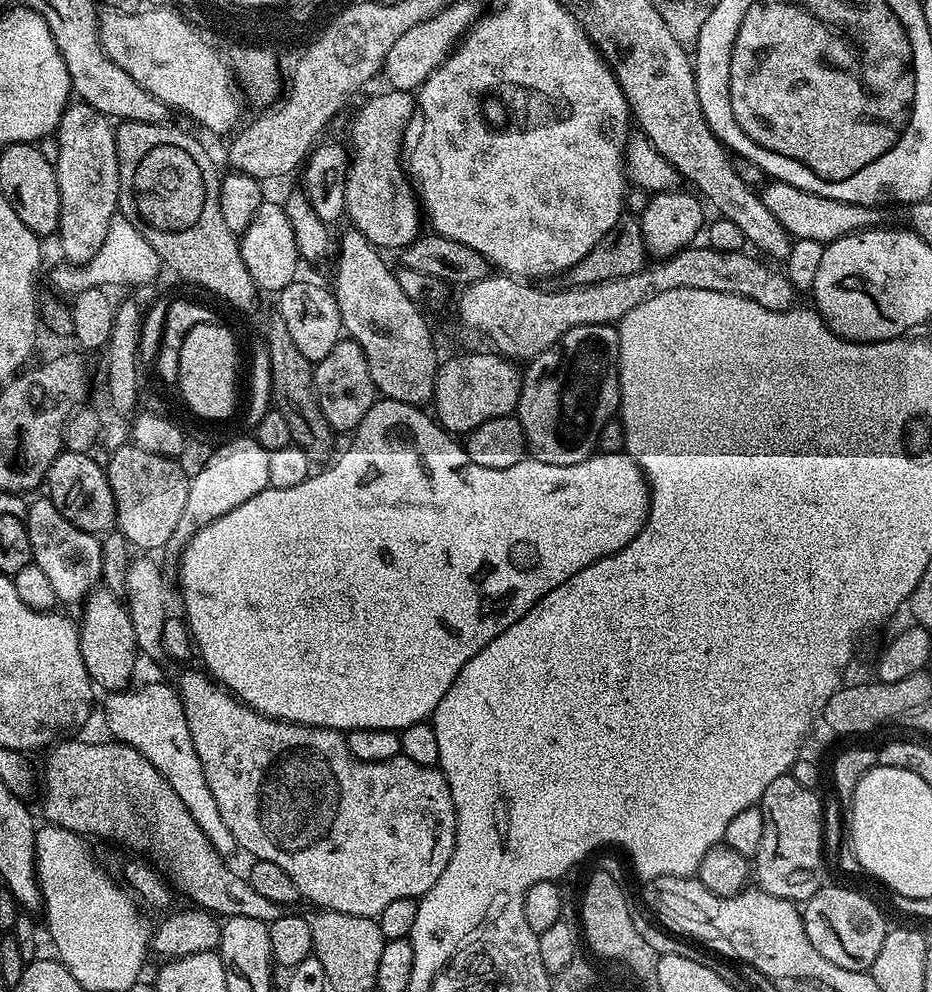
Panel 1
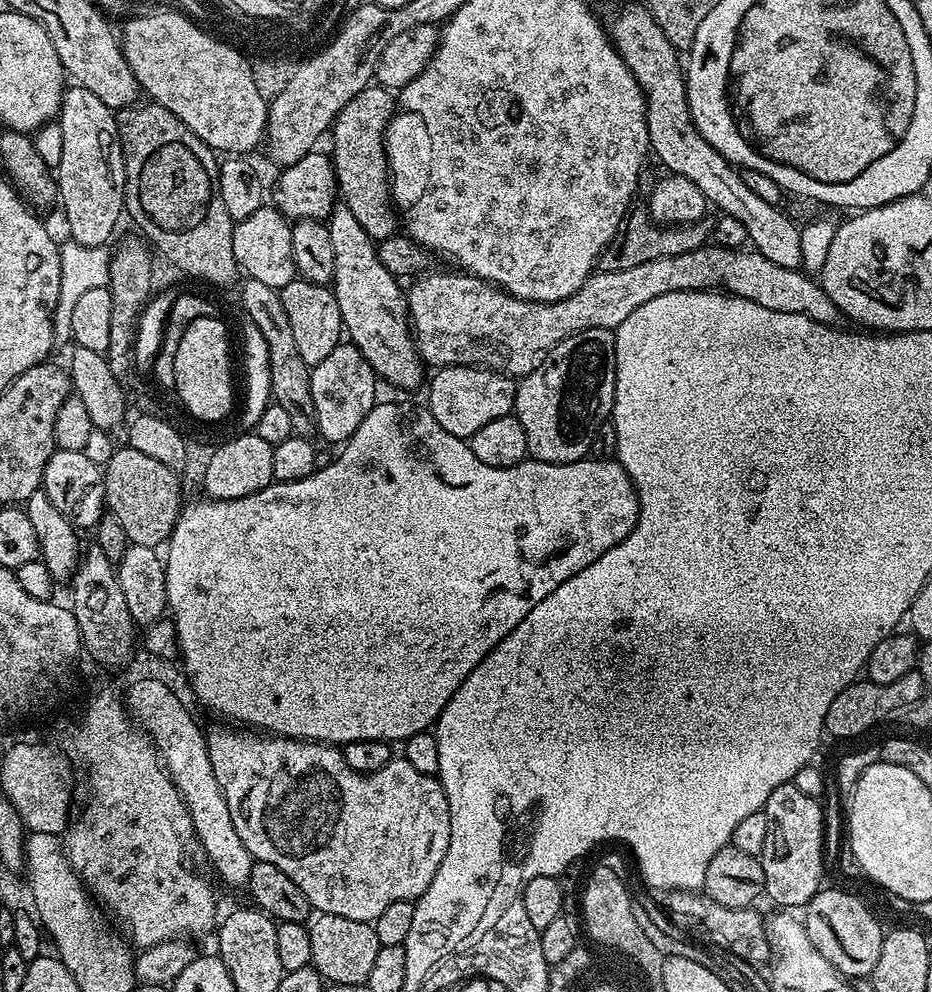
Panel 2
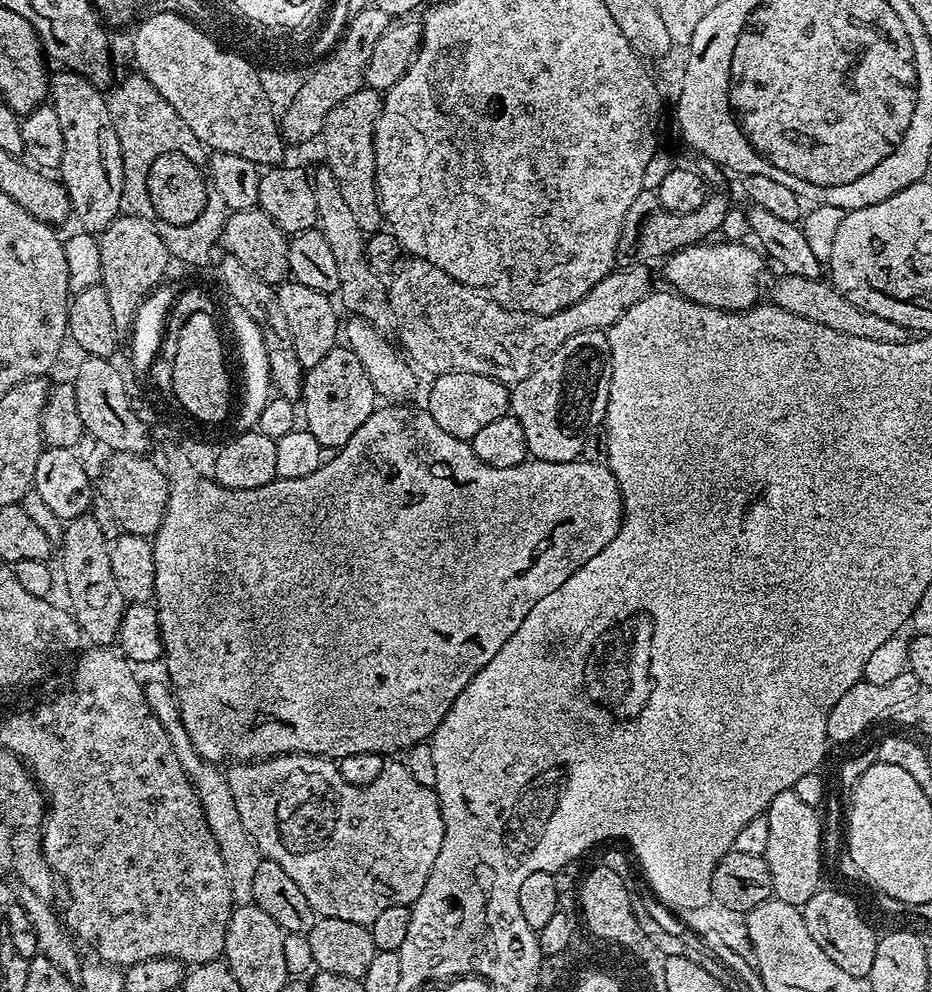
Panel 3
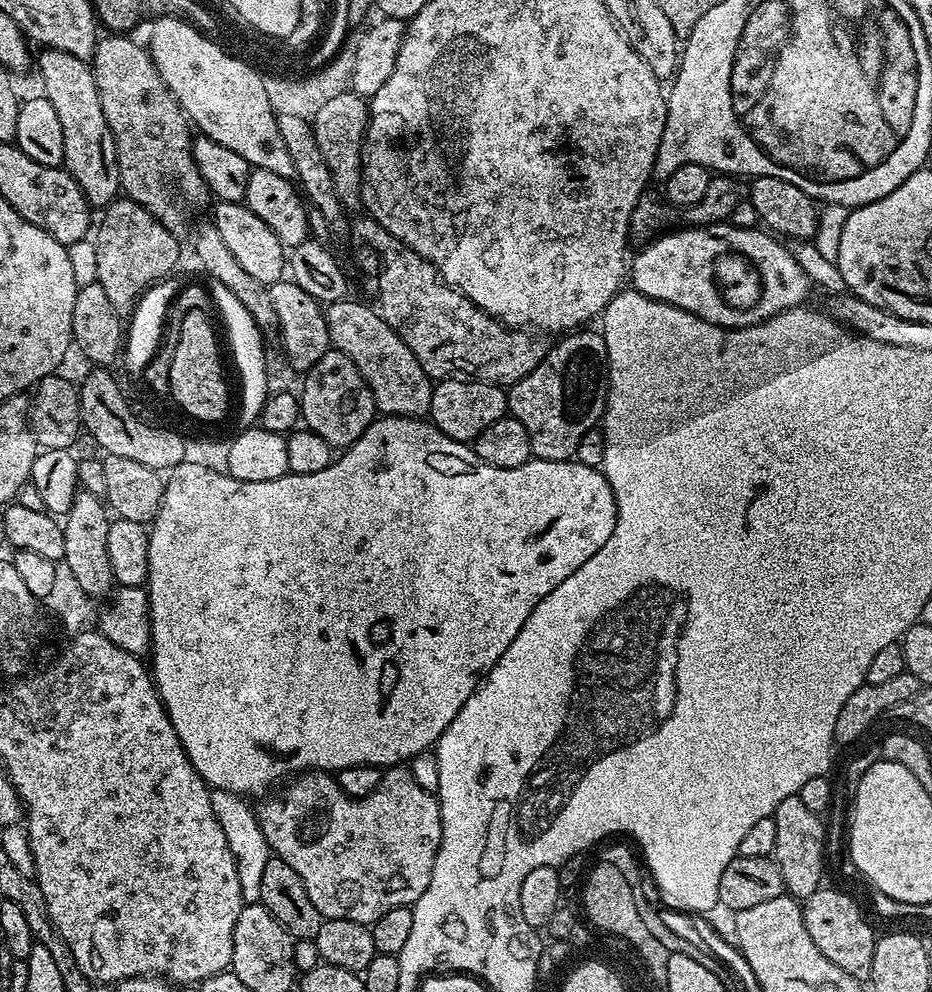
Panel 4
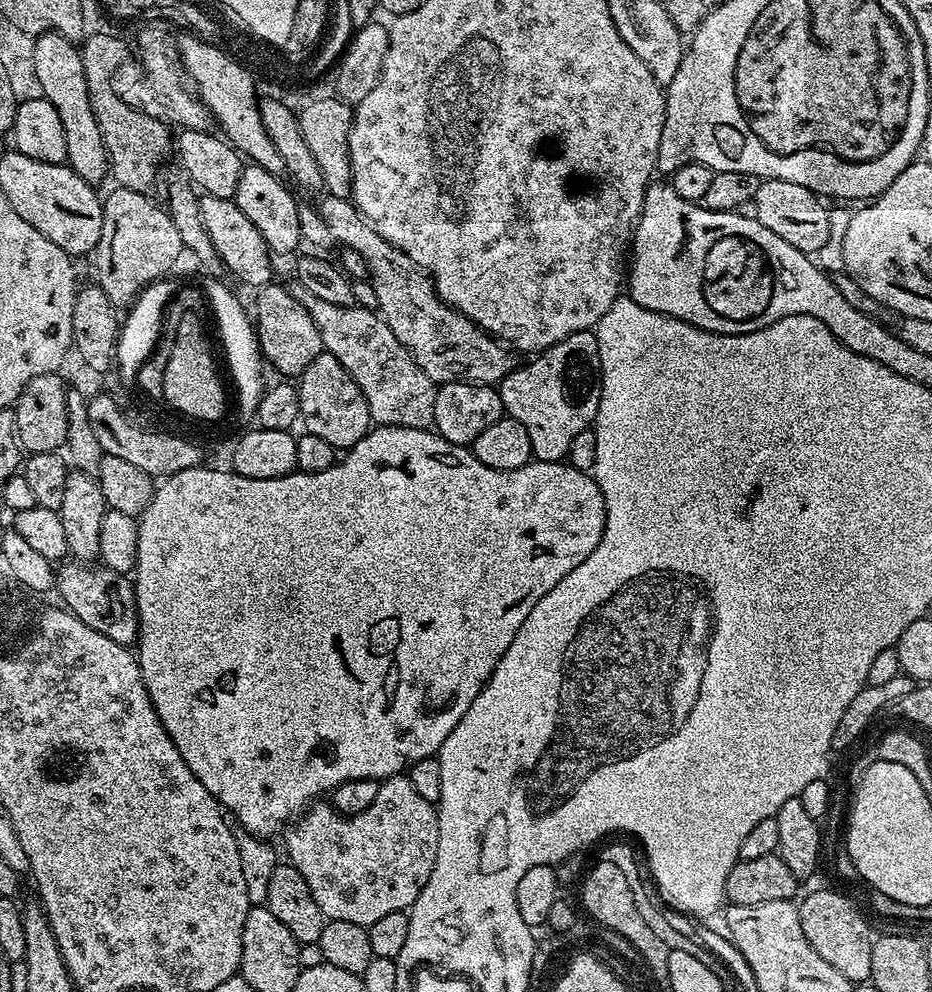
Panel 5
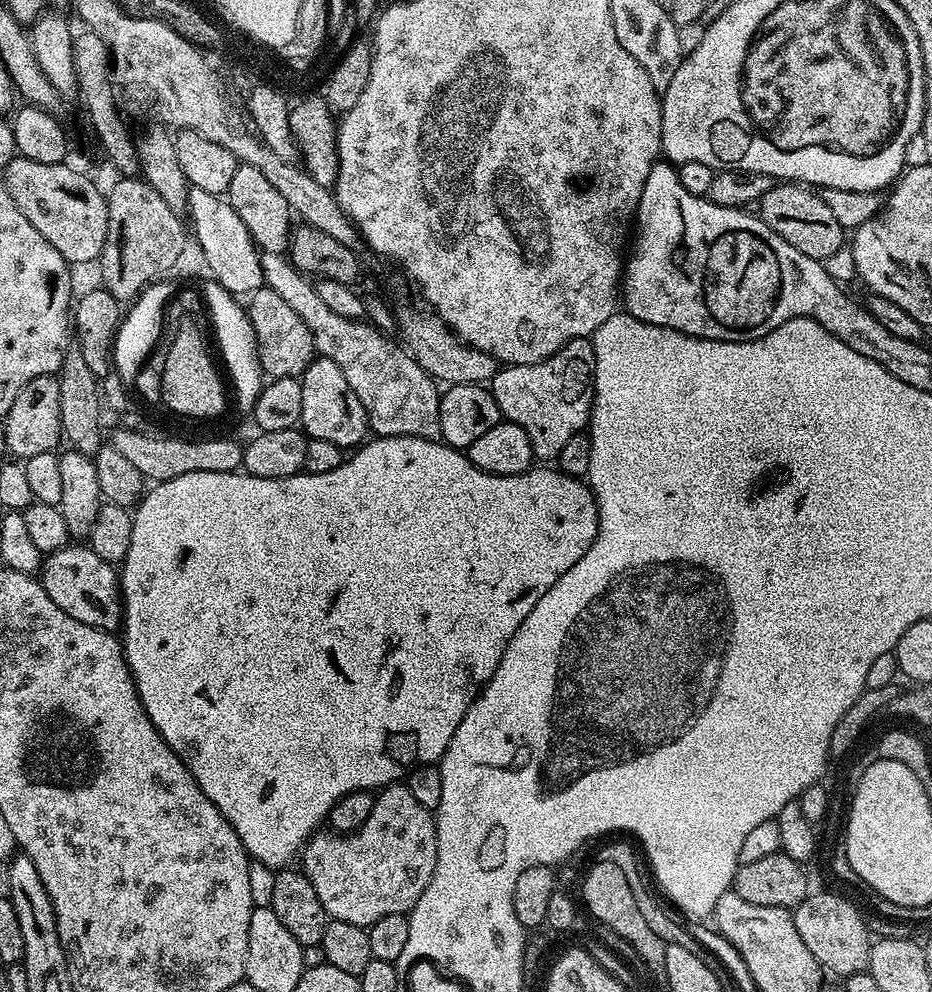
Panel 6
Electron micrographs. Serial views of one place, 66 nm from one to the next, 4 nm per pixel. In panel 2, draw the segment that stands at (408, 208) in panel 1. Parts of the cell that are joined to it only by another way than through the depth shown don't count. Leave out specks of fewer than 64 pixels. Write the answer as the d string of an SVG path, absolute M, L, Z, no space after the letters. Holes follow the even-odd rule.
M369 86L342 106L330 129L330 155L336 167L339 199L348 207L350 214L358 218L362 230L366 230L366 234L376 242L389 239L398 232L398 213L392 203L388 155L384 149L384 132L397 108L397 97L391 91L381 86Z

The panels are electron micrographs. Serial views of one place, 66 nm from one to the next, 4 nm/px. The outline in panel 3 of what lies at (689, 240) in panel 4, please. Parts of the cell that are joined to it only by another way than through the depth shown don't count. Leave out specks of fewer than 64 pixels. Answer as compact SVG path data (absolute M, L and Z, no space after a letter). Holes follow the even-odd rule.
M705 242L678 250L673 256L663 261L664 276L671 287L687 300L698 302L702 306L721 308L723 312L744 312L757 303L756 297L756 252L748 242Z

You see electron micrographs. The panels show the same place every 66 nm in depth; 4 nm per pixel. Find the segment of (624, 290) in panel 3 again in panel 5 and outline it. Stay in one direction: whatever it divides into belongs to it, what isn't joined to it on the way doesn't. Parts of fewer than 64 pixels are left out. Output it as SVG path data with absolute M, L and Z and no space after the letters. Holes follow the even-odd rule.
M321 195L318 201L320 216L329 226L337 245L356 250L365 259L368 267L367 279L371 281L376 295L378 296L378 311L380 317L394 330L394 338L406 346L406 350L418 362L420 369L430 377L438 386L451 384L457 380L466 380L474 384L499 385L512 373L514 361L513 353L495 336L488 335L483 328L476 325L470 318L466 318L457 308L452 308L436 292L436 286L432 283L431 276L423 268L417 266L401 248L395 248L382 234L378 234L376 227L364 217L356 205L349 198Z

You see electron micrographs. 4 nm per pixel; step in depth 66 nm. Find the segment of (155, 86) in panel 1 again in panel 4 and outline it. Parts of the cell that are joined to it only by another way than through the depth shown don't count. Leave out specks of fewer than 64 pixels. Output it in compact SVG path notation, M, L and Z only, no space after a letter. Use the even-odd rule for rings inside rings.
M161 16L151 21L150 28L152 37L146 40L146 47L152 53L152 64L168 87L168 93L178 101L185 117L194 125L195 131L241 155L252 167L270 170L293 181L297 171L291 161L289 147L282 142L282 134L278 131L278 113L271 108L270 100L265 99L260 80L244 65L221 55L212 44L201 40L200 31L177 16Z

